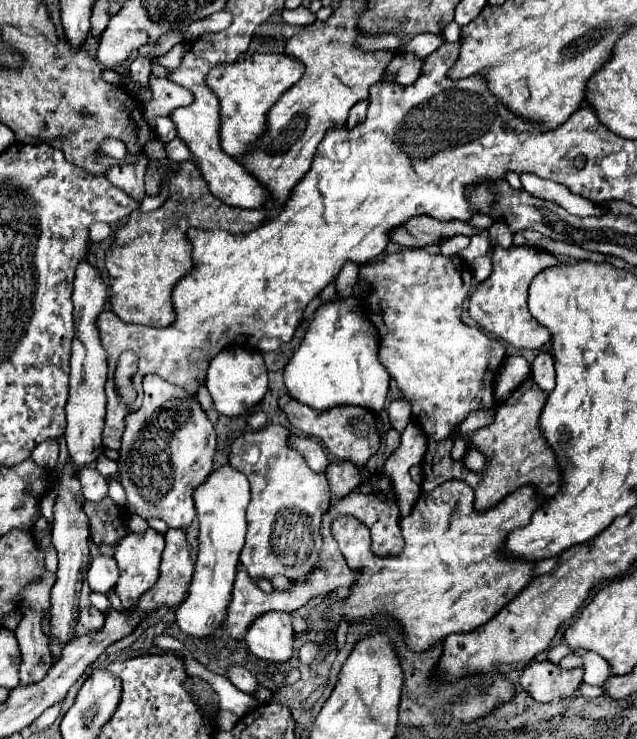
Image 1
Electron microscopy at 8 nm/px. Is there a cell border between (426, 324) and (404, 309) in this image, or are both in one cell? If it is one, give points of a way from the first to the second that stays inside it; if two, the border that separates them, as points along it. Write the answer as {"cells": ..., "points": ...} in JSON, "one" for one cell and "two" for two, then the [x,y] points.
{"cells":"one","points":[[412,320]]}

